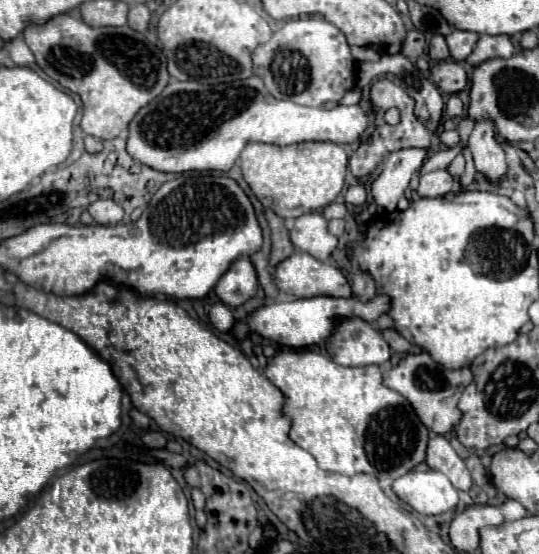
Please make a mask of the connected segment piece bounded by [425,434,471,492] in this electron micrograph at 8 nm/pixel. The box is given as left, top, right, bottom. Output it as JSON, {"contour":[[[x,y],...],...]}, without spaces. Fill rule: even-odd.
{"contour":[[[437,434],[437,436],[433,436],[429,440],[425,464],[431,470],[443,472],[457,490],[469,492],[469,488],[471,488],[471,474],[465,468],[465,462],[459,458],[459,454],[453,450],[453,446],[449,444],[449,440],[445,436]]]}

